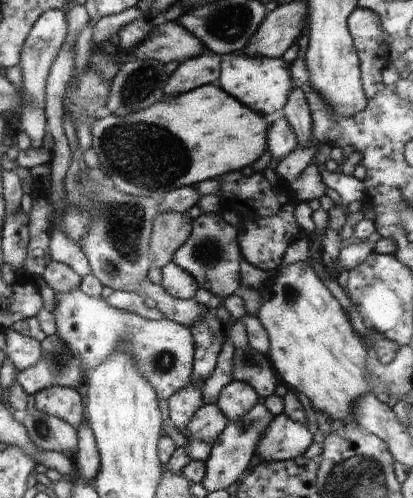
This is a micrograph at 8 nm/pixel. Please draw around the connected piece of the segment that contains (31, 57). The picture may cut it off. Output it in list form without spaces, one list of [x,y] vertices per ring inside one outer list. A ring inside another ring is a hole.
[[[60,9],[47,10],[40,15],[38,22],[31,28],[22,50],[22,58],[19,63],[22,69],[23,106],[22,111],[18,114],[18,127],[30,138],[30,150],[32,151],[38,150],[42,146],[42,140],[46,136],[45,88],[49,70],[66,40],[67,30],[67,17],[64,12]]]

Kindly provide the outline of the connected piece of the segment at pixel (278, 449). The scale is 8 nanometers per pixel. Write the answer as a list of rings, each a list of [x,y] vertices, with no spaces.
[[[280,413],[264,429],[255,455],[266,462],[294,460],[314,442],[315,433],[312,424],[299,423]]]

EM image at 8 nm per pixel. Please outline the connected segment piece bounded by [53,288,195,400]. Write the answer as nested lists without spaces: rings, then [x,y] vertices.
[[[80,288],[56,294],[53,313],[58,336],[80,359],[85,377],[116,350],[122,350],[131,353],[138,362],[139,372],[152,385],[158,399],[168,400],[191,383],[195,344],[188,327],[166,318],[150,320],[118,309],[108,304],[101,295],[90,296]]]

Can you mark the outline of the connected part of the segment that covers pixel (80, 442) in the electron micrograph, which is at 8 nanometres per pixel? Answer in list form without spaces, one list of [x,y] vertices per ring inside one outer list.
[[[89,424],[77,428],[77,461],[80,476],[92,482],[100,468],[99,450]]]

